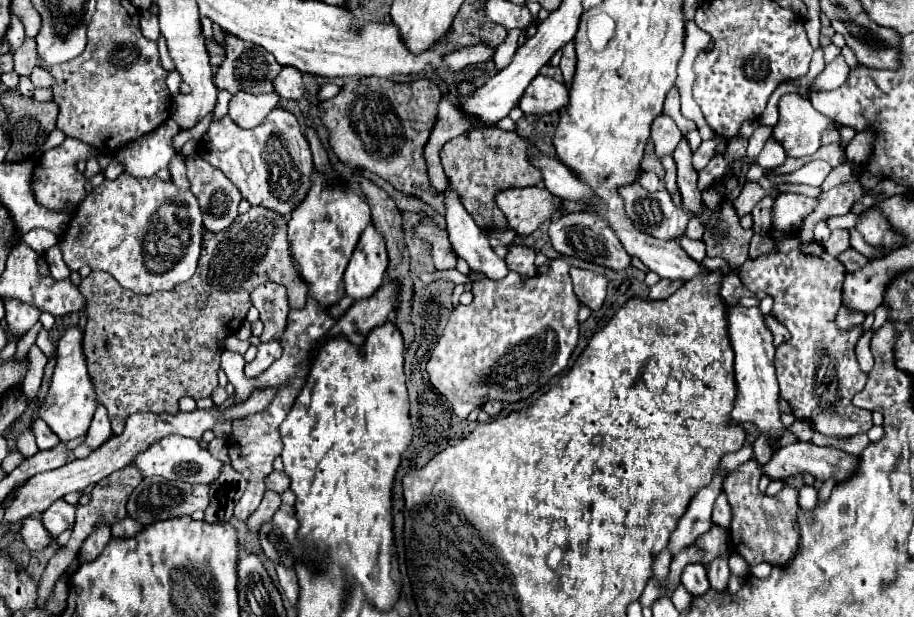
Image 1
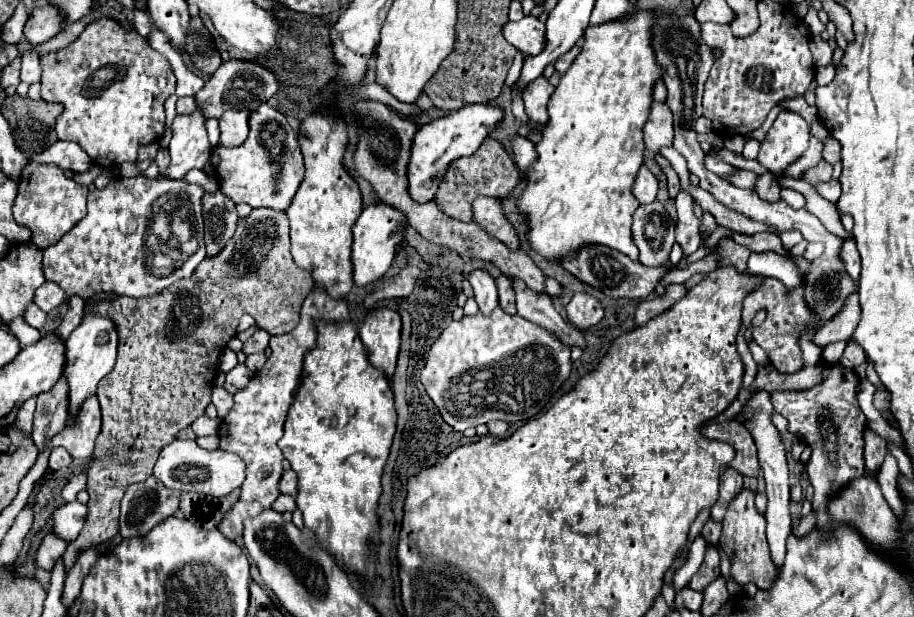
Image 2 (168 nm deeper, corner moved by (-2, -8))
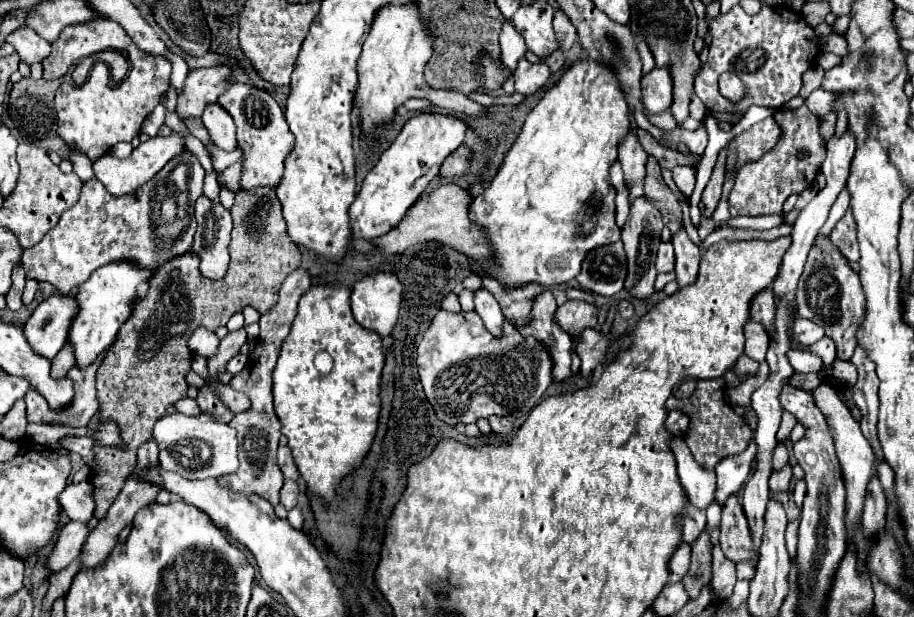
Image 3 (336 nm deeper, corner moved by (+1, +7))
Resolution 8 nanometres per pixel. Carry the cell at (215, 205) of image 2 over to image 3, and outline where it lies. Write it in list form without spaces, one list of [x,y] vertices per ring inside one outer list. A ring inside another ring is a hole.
[[[204,195],[194,205],[198,229],[192,243],[192,253],[200,257],[200,275],[206,279],[222,279],[228,269],[228,243],[232,217],[220,203],[212,203]]]

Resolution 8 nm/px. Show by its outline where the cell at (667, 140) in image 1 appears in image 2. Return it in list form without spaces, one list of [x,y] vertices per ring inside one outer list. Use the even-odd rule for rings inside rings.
[[[653,104],[643,134],[645,148],[653,154],[659,154],[659,150],[665,146],[673,146],[673,118],[667,104]]]

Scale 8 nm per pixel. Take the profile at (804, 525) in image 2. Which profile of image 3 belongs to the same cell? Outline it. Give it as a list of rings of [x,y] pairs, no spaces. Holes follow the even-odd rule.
[[[798,521],[790,523],[786,529],[786,549],[790,557],[796,557],[796,543],[798,543]]]

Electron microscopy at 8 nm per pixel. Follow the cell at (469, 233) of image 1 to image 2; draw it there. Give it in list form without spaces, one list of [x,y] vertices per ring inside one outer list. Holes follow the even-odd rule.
[[[475,268],[469,272],[469,282],[475,290],[475,300],[479,304],[479,310],[483,314],[491,314],[491,310],[497,306],[497,284],[495,278],[483,270],[483,268]]]

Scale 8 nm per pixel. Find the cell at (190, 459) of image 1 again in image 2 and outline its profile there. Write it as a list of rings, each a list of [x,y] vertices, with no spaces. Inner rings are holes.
[[[177,438],[171,444],[167,444],[155,464],[153,476],[163,482],[167,488],[179,490],[179,492],[199,492],[205,496],[227,496],[229,492],[233,492],[235,488],[239,488],[245,480],[245,464],[243,460],[233,454],[233,452],[225,452],[225,450],[203,450],[197,446],[195,440],[183,440]]]

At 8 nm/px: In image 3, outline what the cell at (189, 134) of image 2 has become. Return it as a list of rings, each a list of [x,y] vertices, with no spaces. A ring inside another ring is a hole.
[[[172,133],[170,137],[164,137],[164,139],[148,139],[146,143],[140,143],[128,159],[118,159],[112,155],[100,157],[94,163],[94,173],[96,173],[96,179],[100,179],[100,183],[108,189],[108,193],[122,197],[136,191],[140,185],[148,183],[172,157],[180,155],[182,151],[184,151],[184,137],[180,133]]]

